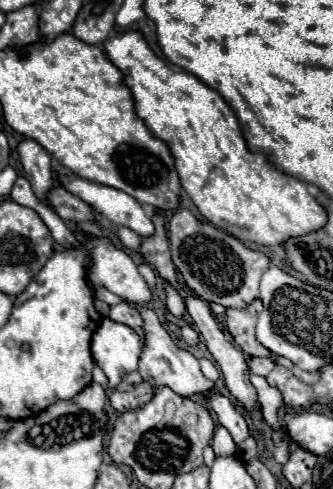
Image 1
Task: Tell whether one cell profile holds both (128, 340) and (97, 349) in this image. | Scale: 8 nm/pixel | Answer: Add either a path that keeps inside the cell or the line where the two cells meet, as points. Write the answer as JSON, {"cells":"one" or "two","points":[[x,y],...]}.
{"cells":"one","points":[[127,345],[112,340]]}

